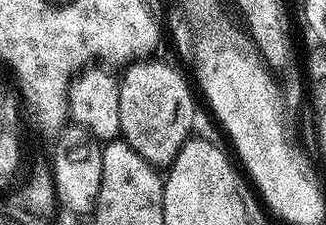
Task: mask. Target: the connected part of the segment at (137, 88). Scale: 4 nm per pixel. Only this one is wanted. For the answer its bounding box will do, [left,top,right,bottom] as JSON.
[119,60,195,168]

